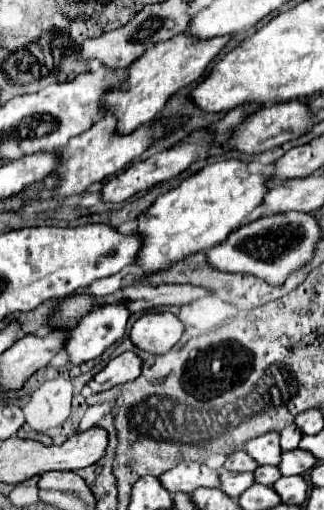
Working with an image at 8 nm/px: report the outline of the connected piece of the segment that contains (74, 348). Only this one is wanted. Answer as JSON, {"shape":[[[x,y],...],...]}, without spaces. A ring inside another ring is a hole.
{"shape":[[[125,301],[107,303],[89,311],[81,323],[71,331],[71,337],[65,345],[69,361],[79,365],[83,361],[99,357],[107,347],[119,341],[125,335],[127,319],[131,311]]]}

